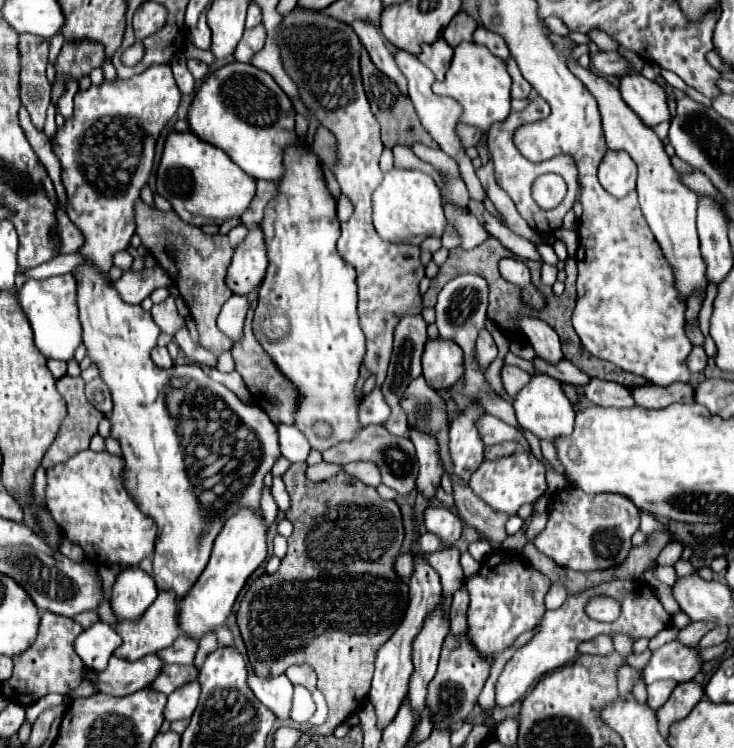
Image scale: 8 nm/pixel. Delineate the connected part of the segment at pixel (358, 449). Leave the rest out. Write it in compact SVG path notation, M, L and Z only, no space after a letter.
M367 425L353 441L335 445L333 449L327 449L323 453L323 461L337 463L337 465L345 465L345 463L351 463L351 461L373 461L381 469L383 483L387 487L395 489L399 495L407 497L413 489L417 489L419 465L417 465L413 443L407 437L391 435L383 425Z

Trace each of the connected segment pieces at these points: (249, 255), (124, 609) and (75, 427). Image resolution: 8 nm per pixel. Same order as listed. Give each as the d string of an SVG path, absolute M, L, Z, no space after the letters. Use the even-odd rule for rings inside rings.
M253 227L245 241L235 249L233 261L227 271L227 285L233 293L249 295L265 277L267 249L261 227Z
M129 567L119 573L113 585L111 607L119 619L133 619L145 613L155 597L157 585L153 577L139 567Z
M69 375L61 377L61 379L57 381L57 391L59 391L59 393L63 395L63 399L67 401L67 417L63 419L63 423L61 423L61 427L59 427L59 433L57 433L57 437L55 437L55 441L53 441L53 445L49 447L49 451L45 453L45 457L43 457L43 461L41 461L41 467L45 467L45 469L47 469L47 467L53 467L55 463L67 461L69 457L77 455L79 451L89 449L89 441L91 441L91 437L97 433L97 425L99 425L99 421L103 419L103 413L97 411L97 409L87 401L87 397L85 397L85 385L79 383L79 377L69 377Z

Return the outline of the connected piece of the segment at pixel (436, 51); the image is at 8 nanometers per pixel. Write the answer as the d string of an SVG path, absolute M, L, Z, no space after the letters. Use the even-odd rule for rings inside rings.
M441 37L431 45L425 45L425 49L421 51L419 59L433 71L437 81L445 79L445 73L449 69L449 63L453 59L453 49L449 47L449 43Z

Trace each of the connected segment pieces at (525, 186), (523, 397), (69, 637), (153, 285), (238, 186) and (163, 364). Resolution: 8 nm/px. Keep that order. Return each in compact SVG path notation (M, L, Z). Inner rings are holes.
M537 97L537 101L533 101L533 105L529 105L529 109L523 109L523 111L517 111L517 113L509 113L509 117L497 125L493 125L493 129L489 129L487 137L489 137L489 151L491 151L491 157L493 157L493 163L495 163L495 179L497 179L497 185L513 199L513 203L517 205L517 211L521 213L521 217L527 221L529 227L533 227L537 233L551 233L551 223L549 223L549 217L547 217L547 211L543 211L533 195L531 195L531 187L535 183L535 179L539 175L545 175L545 173L557 173L565 179L567 183L567 195L563 199L563 203L559 207L553 209L553 231L557 231L561 225L563 225L563 217L565 213L573 207L573 201L575 201L575 195L577 195L577 163L573 161L573 157L569 155L559 155L559 157L553 157L549 161L541 161L541 163L531 163L529 159L525 159L513 145L513 133L519 125L523 123L533 123L533 121L539 121L543 117L549 115L549 105L545 99Z
M533 375L531 381L515 395L513 401L517 421L525 431L531 431L539 439L553 439L559 435L569 435L573 433L573 419L575 419L575 409L571 401L567 399L561 381L549 377L549 375Z
M49 611L43 613L41 625L39 625L39 635L37 635L35 643L25 653L13 657L13 663L15 663L13 677L9 681L1 683L1 695L11 703L29 707L49 693L67 695L71 689L75 689L83 681L83 673L81 673L83 661L73 649L73 643L81 631L83 631L83 627L79 623L75 623L71 617L55 615Z
M153 267L153 269L145 269L145 271L125 271L121 275L121 279L117 279L111 285L125 303L139 305L145 297L149 297L153 293L153 289L169 287L171 283L173 283L173 279L161 267Z
M191 131L169 133L169 137L165 141L161 163L159 163L159 169L157 169L157 193L163 195L173 205L173 211L183 221L201 227L201 225L207 225L207 221L223 223L227 219L239 219L247 211L247 207L251 205L251 201L255 197L255 189L257 189L257 179L253 179L243 169L239 169L225 151L221 151L215 145L199 139Z
M155 347L153 353L151 353L151 357L153 357L155 365L161 367L161 369L169 369L169 367L173 367L173 359L169 357L169 353L167 353L165 347Z

